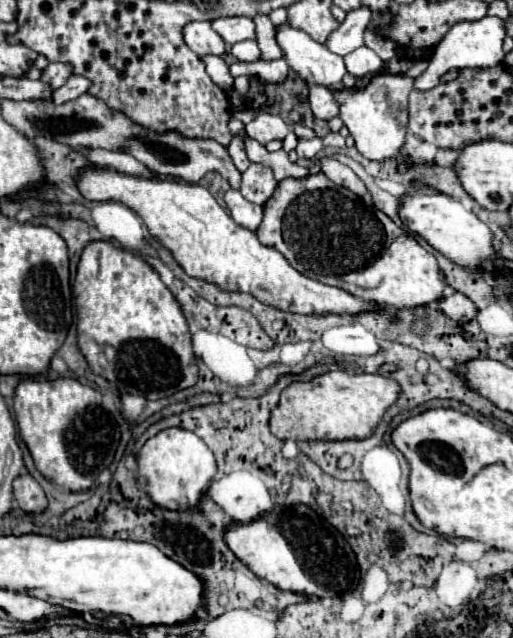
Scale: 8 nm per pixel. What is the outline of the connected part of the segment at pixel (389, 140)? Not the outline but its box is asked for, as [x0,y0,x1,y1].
[332,73,414,159]

